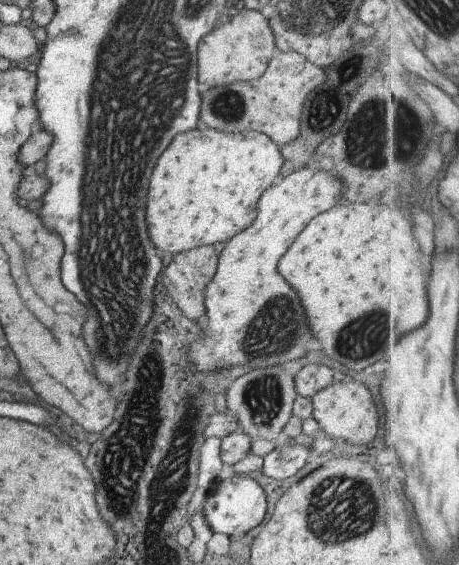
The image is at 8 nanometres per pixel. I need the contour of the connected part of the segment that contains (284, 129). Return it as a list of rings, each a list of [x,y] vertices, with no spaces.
[[[286,52],[278,55],[277,59],[272,58],[266,66],[266,71],[254,81],[224,84],[208,89],[204,95],[200,95],[200,119],[206,127],[219,132],[260,132],[269,137],[278,148],[290,143],[299,134],[298,121],[302,105],[309,91],[312,91],[318,84],[324,81],[325,75],[322,68],[317,68],[301,55],[294,55],[294,52]]]

